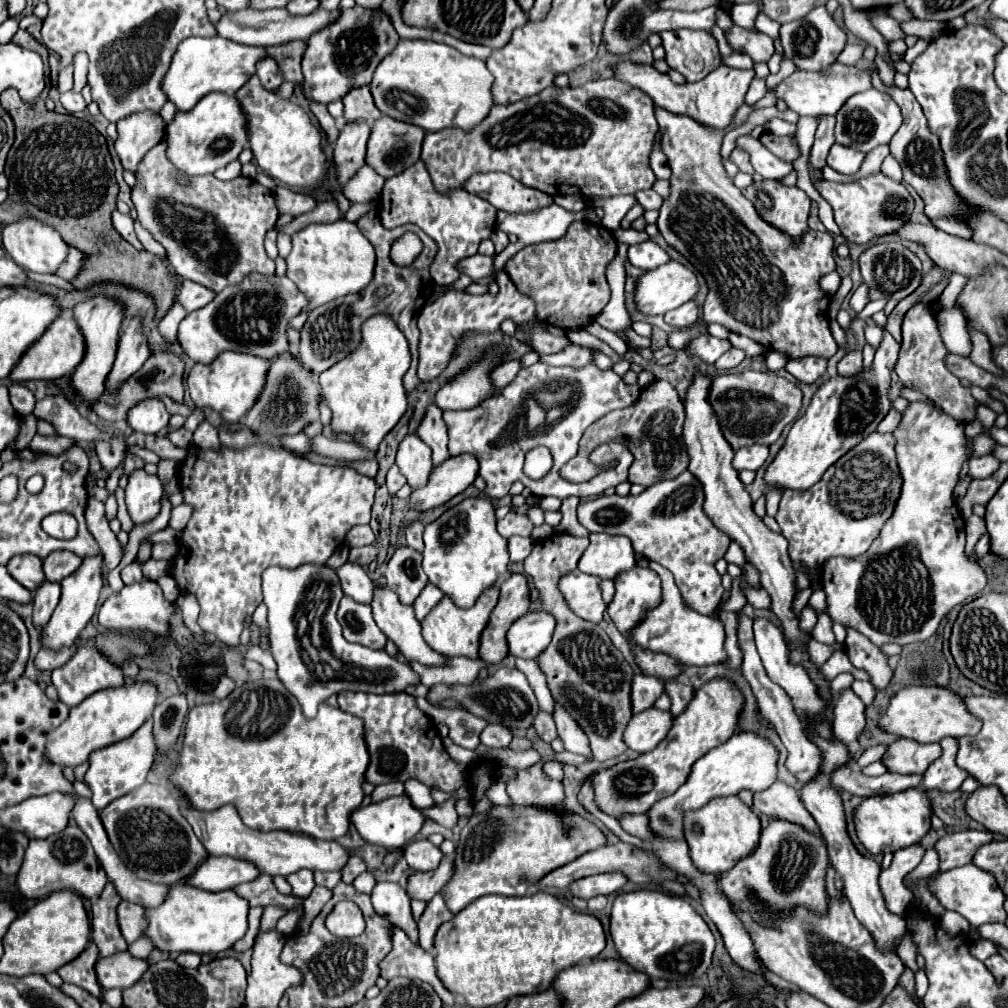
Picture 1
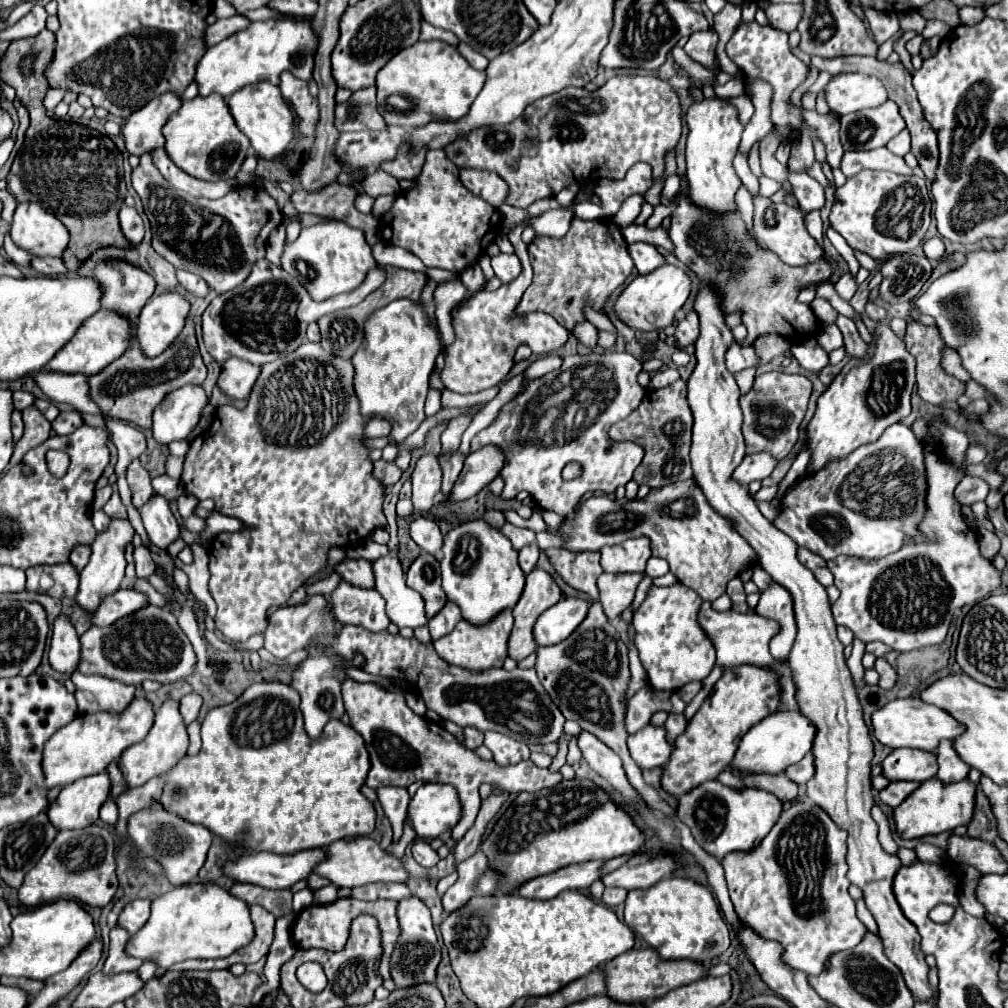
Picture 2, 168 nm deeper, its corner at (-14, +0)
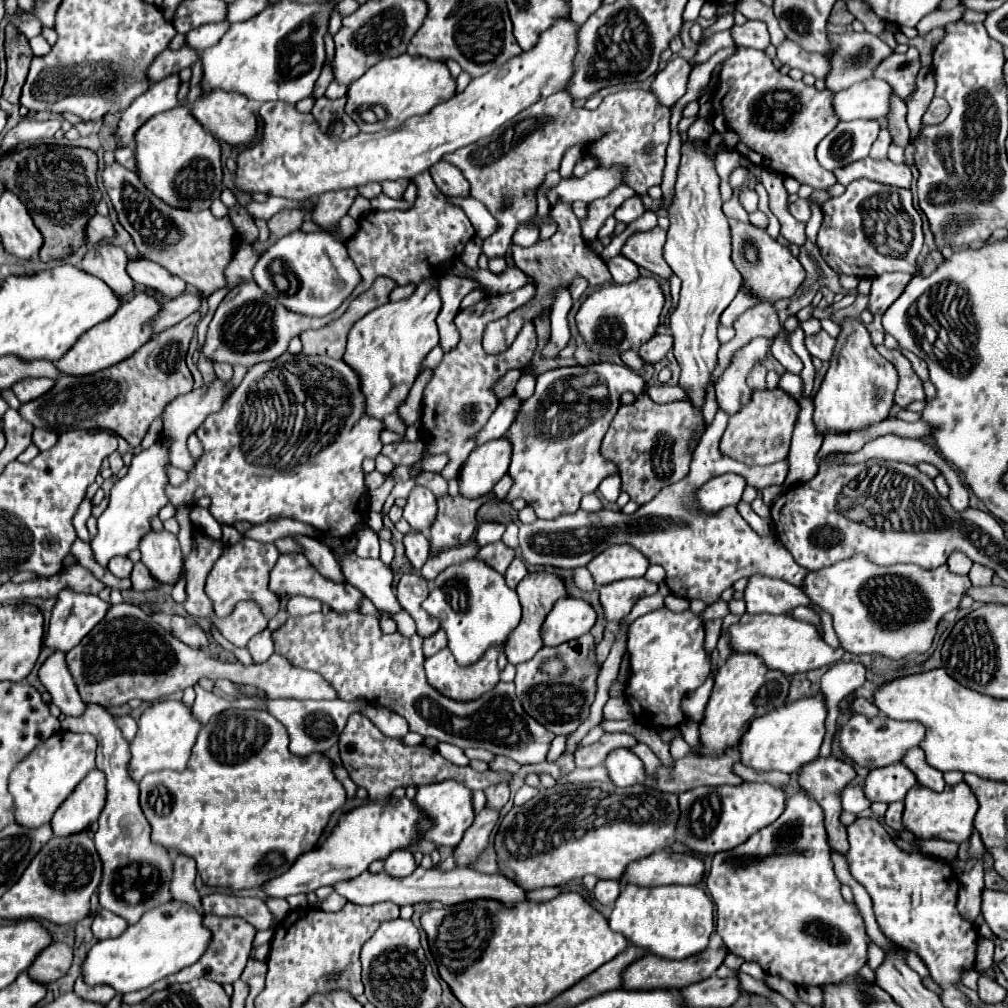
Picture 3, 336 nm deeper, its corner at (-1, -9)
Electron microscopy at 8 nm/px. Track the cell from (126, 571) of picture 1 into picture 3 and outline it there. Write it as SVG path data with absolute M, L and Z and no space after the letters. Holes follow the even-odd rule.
M113 557L113 561L109 561L107 569L115 575L115 577L129 577L131 569L133 569L133 561L129 557Z

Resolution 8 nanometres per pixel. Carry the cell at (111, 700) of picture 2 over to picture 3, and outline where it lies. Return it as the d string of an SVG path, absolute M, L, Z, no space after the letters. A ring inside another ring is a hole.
M89 705L85 715L81 717L63 717L61 719L61 729L63 731L73 731L73 733L91 733L99 747L97 747L97 769L101 769L107 775L107 805L99 817L99 829L95 833L95 847L103 863L103 879L99 883L99 905L103 909L109 909L123 917L129 925L137 923L149 909L155 909L157 905L163 905L165 901L171 901L173 895L169 893L169 881L173 877L173 859L169 853L161 847L157 847L151 841L151 827L139 807L139 785L129 777L127 765L129 765L129 743L121 735L119 727L115 725L115 719L99 705Z

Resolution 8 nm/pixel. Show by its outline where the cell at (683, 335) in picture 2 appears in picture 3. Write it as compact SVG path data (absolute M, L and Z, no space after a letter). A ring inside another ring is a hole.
M657 333L657 335L653 335L653 339L649 339L645 345L639 347L639 357L645 363L657 363L667 355L667 351L671 347L673 347L673 337Z

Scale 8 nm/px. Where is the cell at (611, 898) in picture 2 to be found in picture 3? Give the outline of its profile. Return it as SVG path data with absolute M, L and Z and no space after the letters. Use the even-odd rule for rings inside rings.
M605 879L605 881L597 881L595 889L593 889L593 895L595 899L601 903L601 905L611 905L615 903L615 899L619 897L621 893L621 887L617 881L611 881L611 879Z

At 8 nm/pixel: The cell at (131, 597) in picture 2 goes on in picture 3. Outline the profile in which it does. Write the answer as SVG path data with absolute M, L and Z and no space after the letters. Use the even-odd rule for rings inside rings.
M63 589L57 595L43 645L61 653L71 651L105 617L107 609L109 603L97 595L83 595Z

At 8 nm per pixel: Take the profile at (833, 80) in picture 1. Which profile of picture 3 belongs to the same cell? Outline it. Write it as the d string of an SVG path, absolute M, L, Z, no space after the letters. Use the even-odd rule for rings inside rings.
M873 77L853 87L835 93L833 107L841 121L853 119L883 119L890 111L892 87L884 80Z

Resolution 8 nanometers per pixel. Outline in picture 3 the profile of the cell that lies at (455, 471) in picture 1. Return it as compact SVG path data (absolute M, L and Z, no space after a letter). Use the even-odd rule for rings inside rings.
M495 439L473 449L459 473L459 491L475 499L493 489L509 469L509 441Z

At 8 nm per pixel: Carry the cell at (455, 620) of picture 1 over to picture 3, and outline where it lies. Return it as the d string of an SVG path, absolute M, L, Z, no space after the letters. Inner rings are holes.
M493 647L475 665L471 665L471 667L459 667L455 663L453 655L449 653L449 649L443 649L437 655L425 659L425 675L427 675L429 685L435 687L441 695L445 695L445 697L449 697L453 701L475 701L477 697L481 697L481 693L487 693L489 689L493 689L499 683L497 655L499 655L499 651Z

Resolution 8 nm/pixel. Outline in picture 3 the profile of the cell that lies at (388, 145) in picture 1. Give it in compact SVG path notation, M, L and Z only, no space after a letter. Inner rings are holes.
M383 181L381 187L383 187L383 193L391 199L403 199L403 193L405 193L405 187L407 187L409 181Z

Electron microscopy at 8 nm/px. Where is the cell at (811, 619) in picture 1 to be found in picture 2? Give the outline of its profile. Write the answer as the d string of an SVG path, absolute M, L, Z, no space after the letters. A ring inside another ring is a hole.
M924 448L924 464L926 464L926 516L918 524L920 532L928 532L928 540L924 542L914 542L906 540L906 544L884 558L878 560L862 560L862 558L844 558L838 556L836 560L828 562L828 568L834 574L834 584L840 590L840 598L832 604L832 614L836 624L848 626L854 636L858 636L862 642L872 642L880 640L894 648L896 652L910 652L916 648L924 648L930 644L940 644L944 642L950 620L954 610L982 602L992 590L996 590L1002 582L1002 572L996 570L982 554L978 546L978 536L976 532L964 522L962 516L962 506L954 496L956 486L964 478L964 472L948 462L944 462L942 448Z

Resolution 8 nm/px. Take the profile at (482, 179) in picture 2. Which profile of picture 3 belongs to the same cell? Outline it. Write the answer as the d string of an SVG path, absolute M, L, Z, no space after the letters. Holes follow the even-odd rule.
M439 161L429 169L429 173L443 195L469 197L469 183L455 165L449 165L447 161Z

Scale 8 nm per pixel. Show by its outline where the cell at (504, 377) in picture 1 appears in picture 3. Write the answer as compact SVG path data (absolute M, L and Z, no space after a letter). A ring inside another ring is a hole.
M421 473L415 483L417 483L417 485L423 485L423 487L427 487L427 489L431 489L437 497L447 495L447 481L445 481L439 473L425 473L425 475Z

